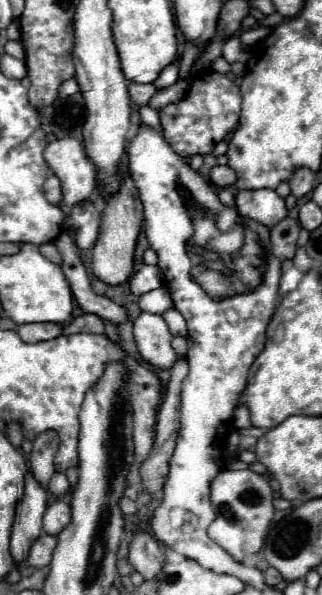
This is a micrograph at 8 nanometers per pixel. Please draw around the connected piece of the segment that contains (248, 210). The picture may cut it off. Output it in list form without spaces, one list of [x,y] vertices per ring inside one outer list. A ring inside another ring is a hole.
[[[239,189],[235,195],[235,205],[241,215],[255,219],[269,229],[287,217],[285,199],[273,189]]]

